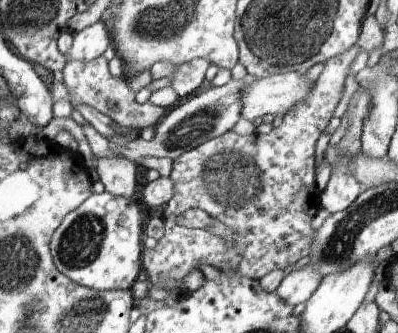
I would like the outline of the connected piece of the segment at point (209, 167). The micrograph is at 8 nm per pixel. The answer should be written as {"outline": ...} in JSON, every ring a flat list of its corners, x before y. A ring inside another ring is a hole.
{"outline":[[355,45,345,53,329,58,315,82,314,100,297,104,284,115,283,123,269,133,256,131,242,136,229,130,174,160,170,177,175,182,175,197,168,201,162,211,164,234,157,246,144,251,143,267,147,271,149,285,159,286,162,290,166,290,169,285,182,293,183,277,193,269,199,269,201,265,211,265,219,271,233,270,242,276,260,280,270,271,287,269,302,257,310,255,315,233,311,221,323,208,320,205,321,191,316,184,315,144,324,128,329,125,333,110,340,101,351,62,361,51],[195,208,205,210,212,218,229,226,234,231,234,239,224,240,205,228,192,228,179,221,183,213]]}

